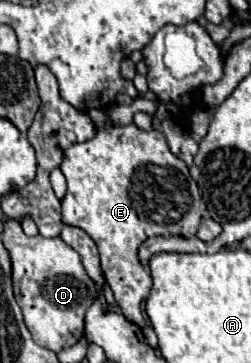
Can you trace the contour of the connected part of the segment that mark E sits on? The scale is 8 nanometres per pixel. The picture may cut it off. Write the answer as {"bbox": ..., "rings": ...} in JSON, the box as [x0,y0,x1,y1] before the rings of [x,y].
{"bbox":[61,109,201,327],"rings":[[[89,109],[89,117],[97,125],[95,135],[89,141],[71,145],[65,151],[61,163],[61,171],[67,179],[67,195],[61,201],[63,221],[67,225],[83,229],[97,243],[103,277],[111,285],[117,305],[131,323],[143,327],[145,319],[141,313],[141,305],[147,301],[153,281],[149,267],[145,267],[139,261],[139,245],[149,237],[175,237],[175,235],[185,239],[195,237],[201,223],[199,189],[191,179],[187,165],[169,151],[167,139],[161,131],[157,129],[143,131],[135,123],[113,125],[107,121],[101,109]]]}

